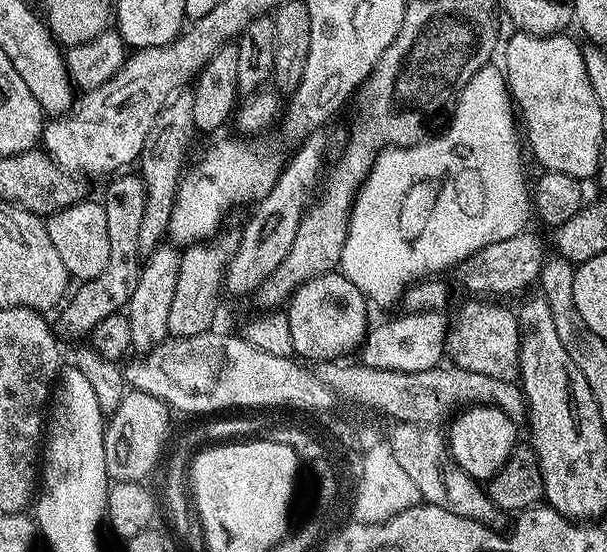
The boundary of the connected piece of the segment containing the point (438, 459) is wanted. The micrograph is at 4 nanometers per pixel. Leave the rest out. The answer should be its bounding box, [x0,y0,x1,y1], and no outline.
[388,422,499,524]

